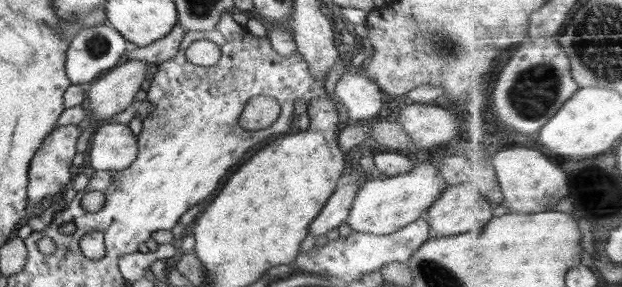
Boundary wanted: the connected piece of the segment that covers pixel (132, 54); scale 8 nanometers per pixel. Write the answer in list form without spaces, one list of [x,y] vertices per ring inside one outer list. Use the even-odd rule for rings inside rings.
[[[177,23],[167,36],[156,40],[149,46],[133,46],[133,50],[127,50],[119,59],[118,64],[123,64],[128,60],[144,60],[148,64],[156,64],[165,62],[173,58],[179,47],[181,46],[186,30]]]

